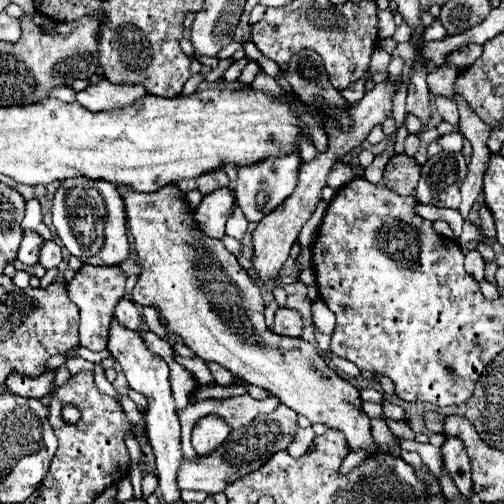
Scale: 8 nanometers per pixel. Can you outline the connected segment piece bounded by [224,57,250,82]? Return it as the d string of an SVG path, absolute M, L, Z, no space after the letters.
M244 57L238 62L234 62L226 72L224 72L224 80L228 80L228 82L234 82L234 80L238 80L238 76L240 76L240 72L242 72L242 68L244 68L244 64L247 64L250 61L248 57Z

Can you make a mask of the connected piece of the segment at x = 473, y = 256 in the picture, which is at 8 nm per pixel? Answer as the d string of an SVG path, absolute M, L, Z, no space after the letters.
M472 250L466 254L466 260L464 260L464 270L478 282L484 280L484 258L480 256L478 250Z

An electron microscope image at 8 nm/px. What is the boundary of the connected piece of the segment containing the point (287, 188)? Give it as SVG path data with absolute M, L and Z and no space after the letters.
M296 154L296 156L284 156L280 160L264 160L264 164L256 164L256 168L238 168L238 180L234 192L248 222L260 222L278 204L282 204L286 196L292 194L300 162L302 158L300 154Z

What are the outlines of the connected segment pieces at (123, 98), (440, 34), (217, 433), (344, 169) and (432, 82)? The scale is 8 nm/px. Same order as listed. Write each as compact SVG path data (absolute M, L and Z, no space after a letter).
M102 78L98 84L88 84L84 90L76 94L78 102L92 110L112 110L112 108L126 108L128 104L134 104L138 98L146 96L146 92L136 84L136 86L120 86L112 84L106 78Z
M434 18L434 22L424 28L424 38L426 38L428 42L430 42L430 40L442 40L444 36L446 36L446 30L444 30L444 26L440 24L438 18Z
M216 414L204 416L192 428L192 446L200 456L206 456L208 452L212 452L218 444L222 444L226 440L230 430L232 428L226 424L224 418L216 416Z
M340 162L340 164L336 164L336 168L332 170L332 176L328 178L328 186L334 188L334 190L340 190L340 188L344 188L346 184L350 184L352 178L354 178L352 168L350 168L348 164Z
M444 64L444 66L428 72L426 82L428 82L430 94L432 96L448 96L448 98L454 98L456 96L454 82L456 82L456 78L462 72L464 72L464 68L458 68L454 64Z

